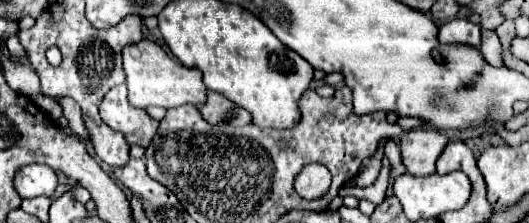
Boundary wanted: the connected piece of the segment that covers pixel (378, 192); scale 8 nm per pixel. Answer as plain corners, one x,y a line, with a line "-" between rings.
387,160
383,162
383,170
379,174
379,178
375,180
375,184
367,186
367,188
361,188
357,184
353,186
343,186
338,195
345,197
347,195
355,196
357,200
369,200
371,204
381,204
385,200
385,190
387,190
387,184
389,184
389,164

